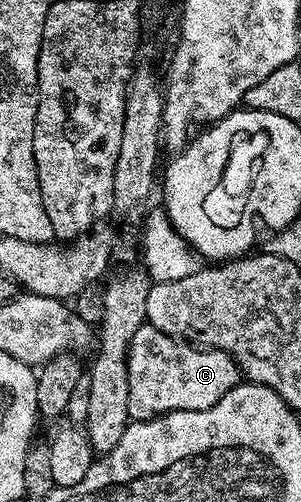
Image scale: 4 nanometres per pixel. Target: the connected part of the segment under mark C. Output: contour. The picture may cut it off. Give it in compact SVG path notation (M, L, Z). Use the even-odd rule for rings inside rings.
M146 325L129 343L127 385L130 420L154 419L168 411L211 409L219 397L226 395L242 379L241 368L226 351L198 347Z

